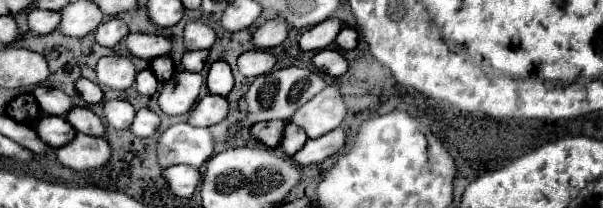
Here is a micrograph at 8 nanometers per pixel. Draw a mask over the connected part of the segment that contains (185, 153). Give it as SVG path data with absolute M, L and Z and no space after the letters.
M180 123L166 129L158 141L158 159L162 167L192 165L202 167L214 153L214 137L208 129Z

